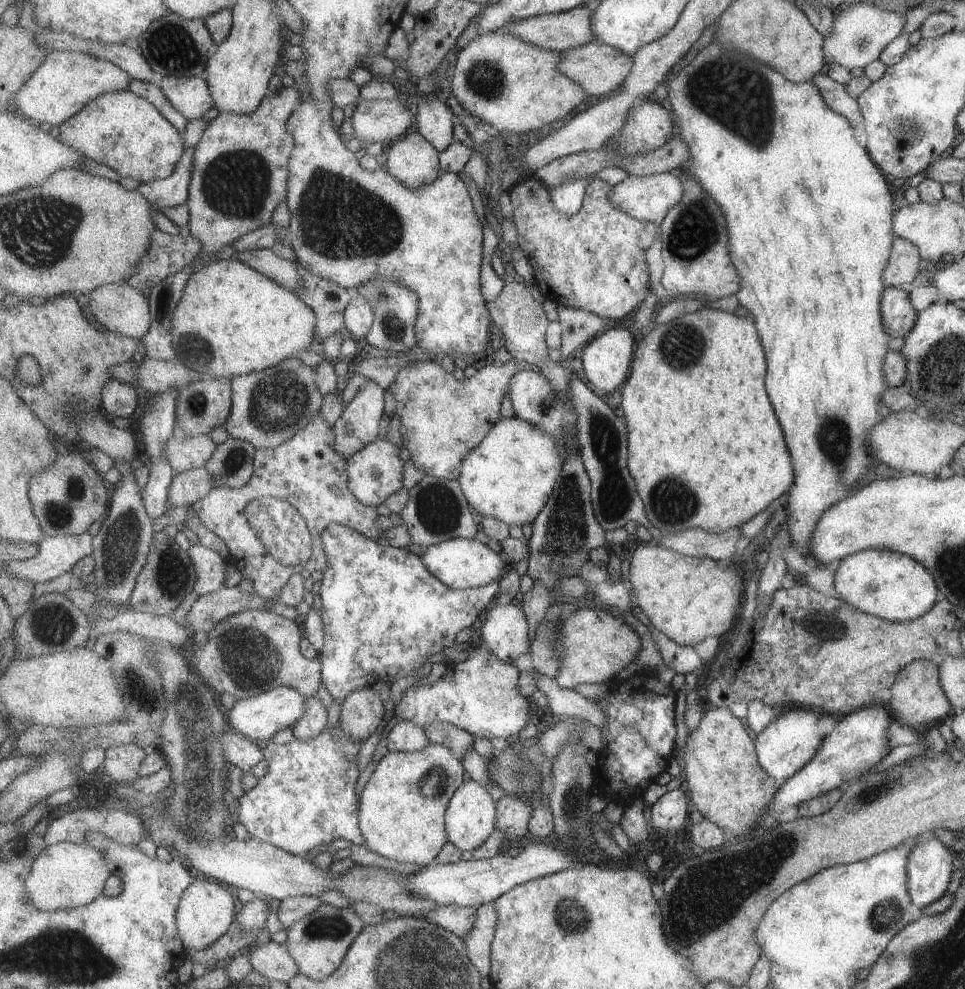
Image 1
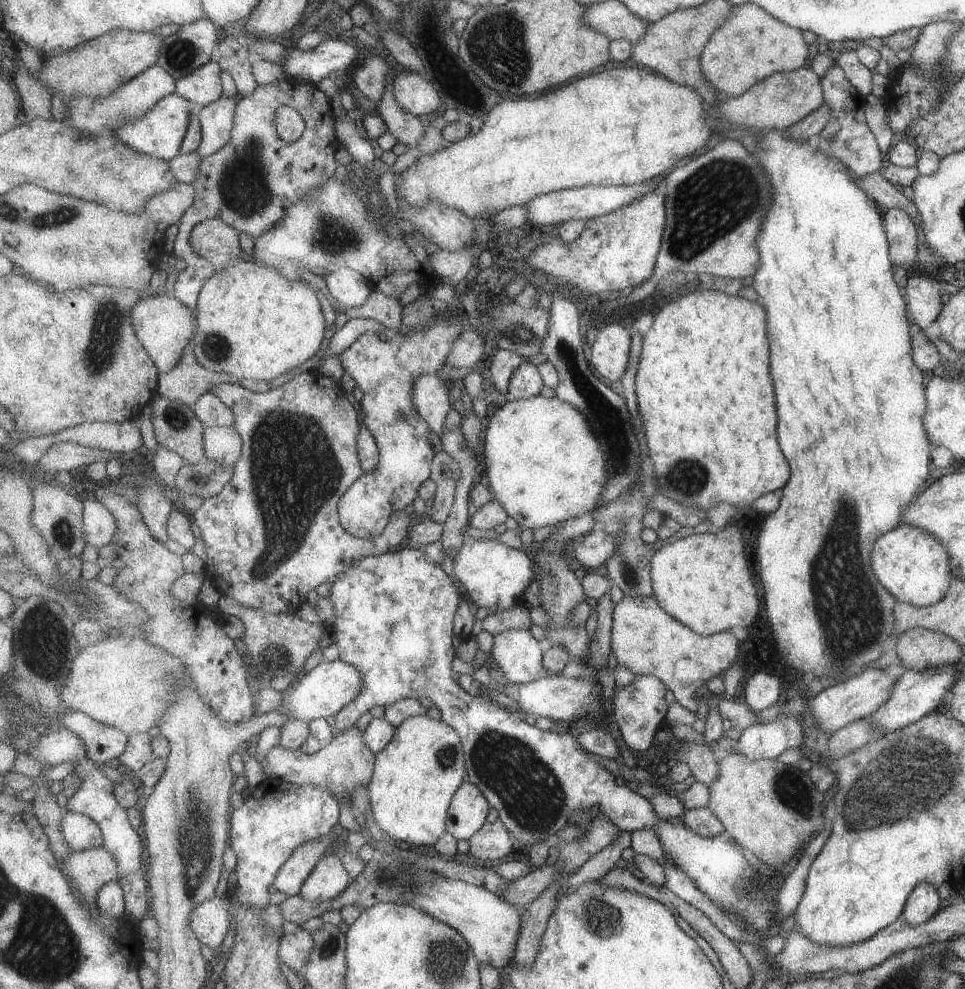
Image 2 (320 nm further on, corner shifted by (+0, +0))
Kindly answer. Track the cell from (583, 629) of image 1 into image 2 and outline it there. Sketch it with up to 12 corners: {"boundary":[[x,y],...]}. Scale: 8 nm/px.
{"boundary":[[625,596],[616,662],[660,678],[681,706],[737,658],[731,632],[703,636],[655,597]]}

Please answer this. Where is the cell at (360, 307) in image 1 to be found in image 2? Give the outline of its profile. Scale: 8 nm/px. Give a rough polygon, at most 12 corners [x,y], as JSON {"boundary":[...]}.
{"boundary":[[349,267],[325,282],[330,299],[361,306],[373,291],[366,276]]}

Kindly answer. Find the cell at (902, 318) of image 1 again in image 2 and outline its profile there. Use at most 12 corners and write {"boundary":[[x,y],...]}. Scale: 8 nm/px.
{"boundary":[[920,275],[904,289],[910,321],[923,330],[940,314],[941,286]]}

